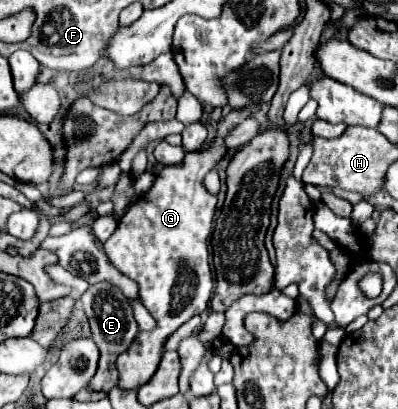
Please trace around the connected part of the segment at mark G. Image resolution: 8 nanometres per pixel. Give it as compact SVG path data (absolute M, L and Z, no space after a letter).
M245 109L227 113L219 123L217 141L211 147L199 153L191 153L191 157L185 157L183 165L163 167L153 187L137 203L129 205L115 233L103 243L109 261L139 285L139 297L157 321L153 331L137 333L131 347L117 357L117 387L121 391L137 391L153 377L165 353L165 341L169 335L175 333L193 315L203 313L207 301L211 299L213 275L209 267L207 239L213 227L217 197L203 189L203 177L225 155L221 139L247 117L249 113Z

